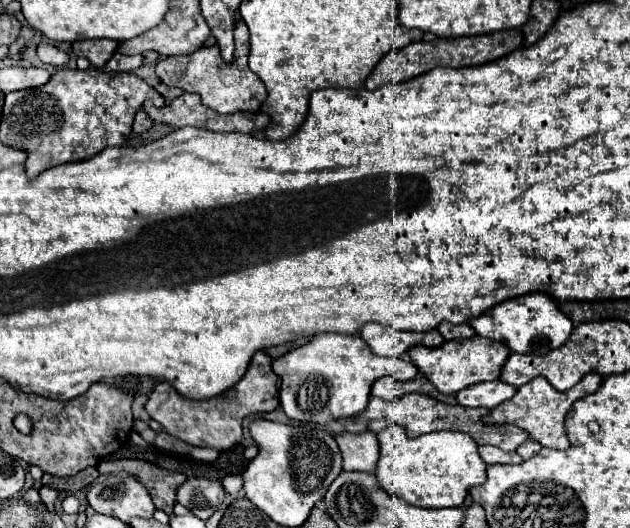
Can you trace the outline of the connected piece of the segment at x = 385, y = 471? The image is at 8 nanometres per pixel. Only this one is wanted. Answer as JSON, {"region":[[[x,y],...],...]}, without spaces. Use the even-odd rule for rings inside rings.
{"region":[[[388,425],[378,433],[380,461],[376,477],[394,497],[424,509],[462,507],[470,489],[486,481],[486,463],[478,457],[472,437],[458,431],[436,431],[416,439],[406,437],[400,425]]]}

